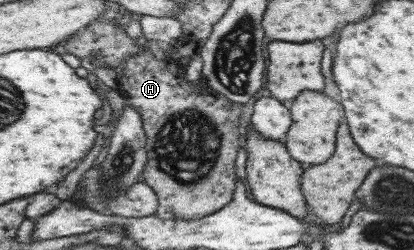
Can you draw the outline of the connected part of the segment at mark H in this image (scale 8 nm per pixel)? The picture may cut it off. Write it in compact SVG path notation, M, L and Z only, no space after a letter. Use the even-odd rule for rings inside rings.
M141 50L126 61L122 75L117 78L122 96L143 117L149 156L143 181L160 197L160 209L156 216L168 220L185 217L195 220L231 203L237 183L235 159L241 149L241 104L213 92L203 79L187 81L185 71L186 67L178 60L157 59L150 50Z

